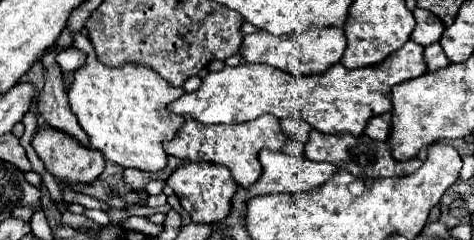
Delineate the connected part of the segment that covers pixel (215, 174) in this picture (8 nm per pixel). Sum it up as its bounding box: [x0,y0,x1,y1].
[166,163,238,223]

